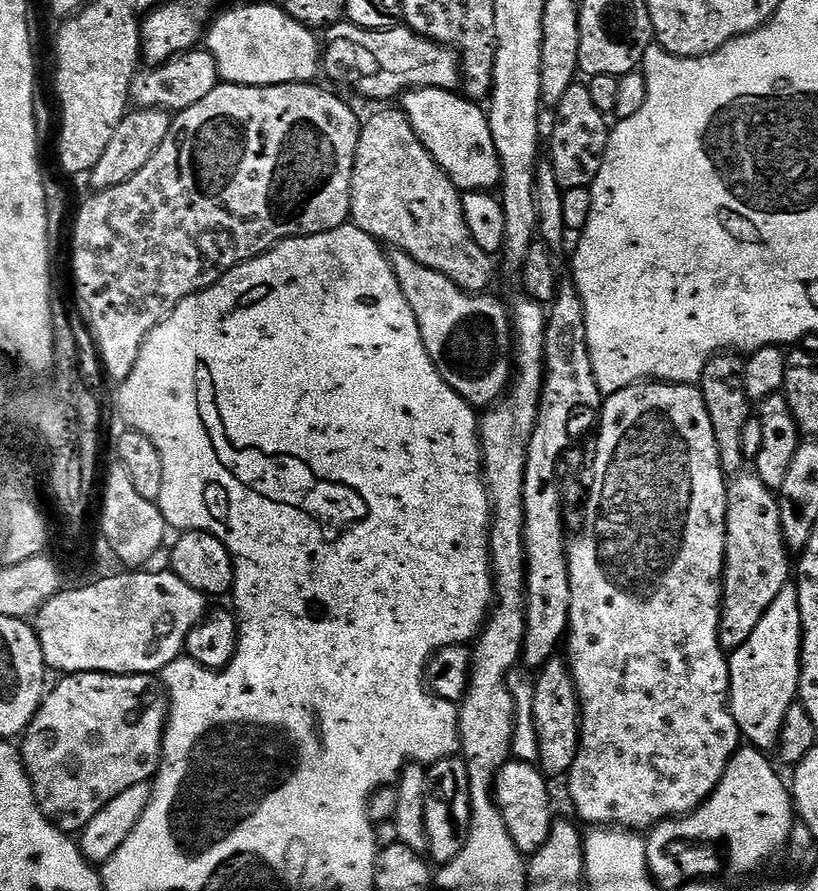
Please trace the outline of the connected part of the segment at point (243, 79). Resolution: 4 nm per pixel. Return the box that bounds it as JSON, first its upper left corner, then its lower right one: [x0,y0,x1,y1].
[206,4,322,84]

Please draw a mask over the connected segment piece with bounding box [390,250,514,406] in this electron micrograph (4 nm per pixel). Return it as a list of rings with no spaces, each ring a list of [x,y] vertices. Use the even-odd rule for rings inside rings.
[[[399,250],[391,253],[392,269],[402,286],[402,294],[414,310],[414,318],[420,327],[422,342],[436,364],[436,369],[453,390],[473,406],[491,406],[507,393],[514,379],[514,325],[510,308],[493,294],[473,294],[464,292],[453,280],[446,278],[438,270],[422,266],[410,254]]]

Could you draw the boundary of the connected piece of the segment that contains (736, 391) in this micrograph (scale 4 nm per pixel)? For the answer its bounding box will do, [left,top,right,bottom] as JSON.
[698,354,754,470]

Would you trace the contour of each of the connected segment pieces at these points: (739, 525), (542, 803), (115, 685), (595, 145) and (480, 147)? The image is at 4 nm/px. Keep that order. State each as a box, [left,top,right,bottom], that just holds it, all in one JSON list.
[[720,474,794,649],[494,759,554,854],[18,672,170,834],[555,82,610,189],[402,88,501,193]]

